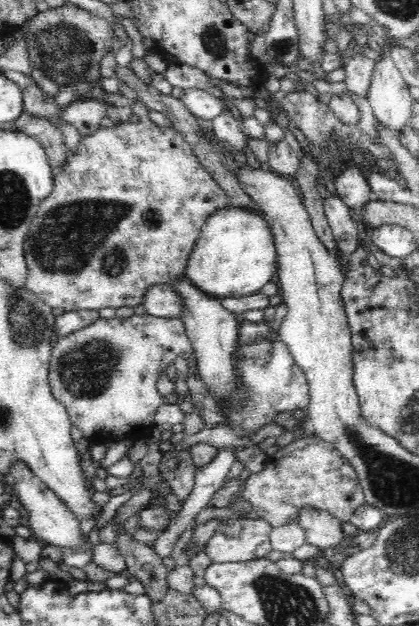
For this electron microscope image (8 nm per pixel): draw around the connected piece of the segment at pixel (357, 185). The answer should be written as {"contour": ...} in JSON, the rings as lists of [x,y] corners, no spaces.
{"contour":[[[350,165],[335,179],[336,191],[350,209],[362,208],[371,202],[371,189],[364,172],[364,168]]]}

